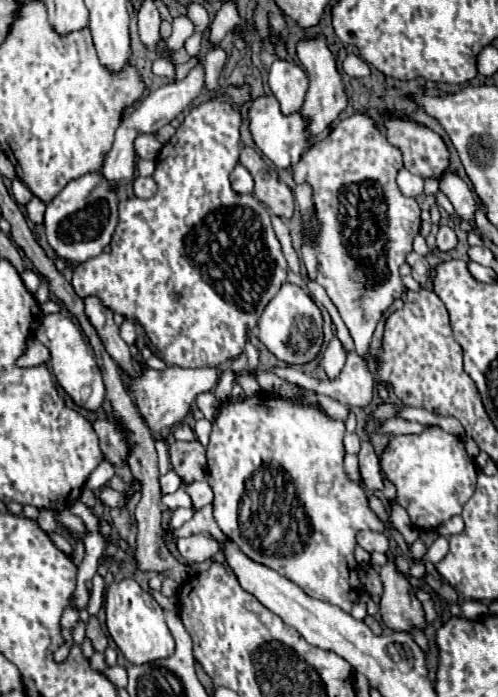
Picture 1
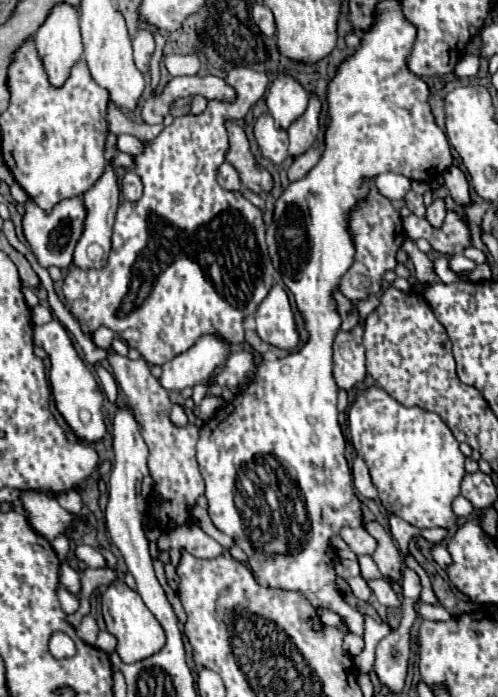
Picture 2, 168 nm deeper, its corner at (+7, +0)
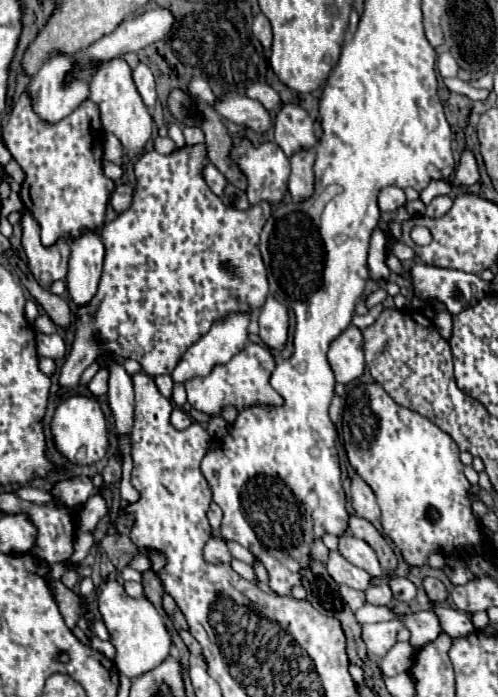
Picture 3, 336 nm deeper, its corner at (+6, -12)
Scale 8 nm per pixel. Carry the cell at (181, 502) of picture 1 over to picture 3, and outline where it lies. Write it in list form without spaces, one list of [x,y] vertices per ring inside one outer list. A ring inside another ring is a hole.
[[[233,560],[233,562],[231,562],[231,566],[233,566],[233,570],[235,570],[239,576],[243,576],[245,580],[259,584],[259,580],[257,580],[257,574],[255,574],[255,570],[253,570],[253,566],[251,566],[251,564],[247,564],[247,562],[241,562],[241,560]]]

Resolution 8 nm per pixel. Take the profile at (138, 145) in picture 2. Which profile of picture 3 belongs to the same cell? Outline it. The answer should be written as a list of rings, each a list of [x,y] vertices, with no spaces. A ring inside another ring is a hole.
[[[105,133],[103,144],[103,159],[115,164],[123,162],[123,148],[119,144],[119,140],[111,133]]]

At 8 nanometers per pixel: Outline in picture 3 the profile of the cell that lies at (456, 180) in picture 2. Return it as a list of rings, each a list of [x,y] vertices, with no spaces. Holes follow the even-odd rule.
[[[463,150],[461,152],[461,160],[459,160],[459,168],[455,172],[455,186],[471,186],[479,180],[479,168],[477,168],[477,160],[473,156],[471,150]]]

